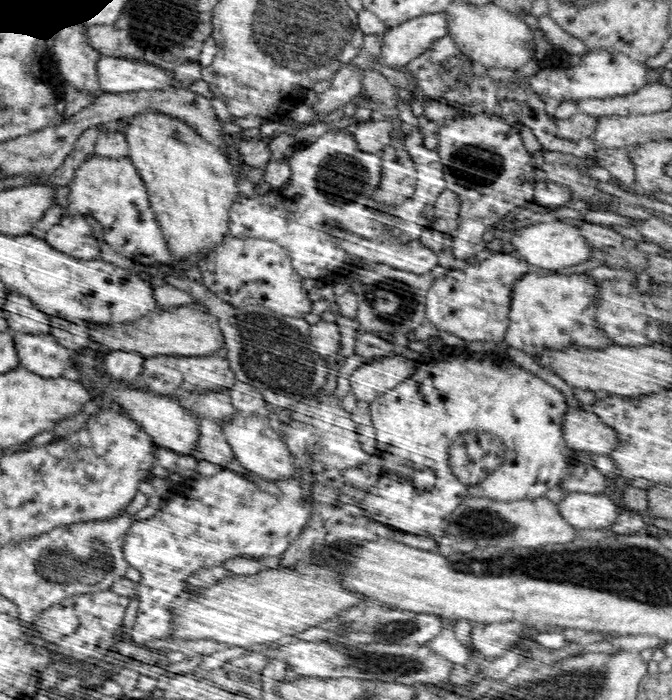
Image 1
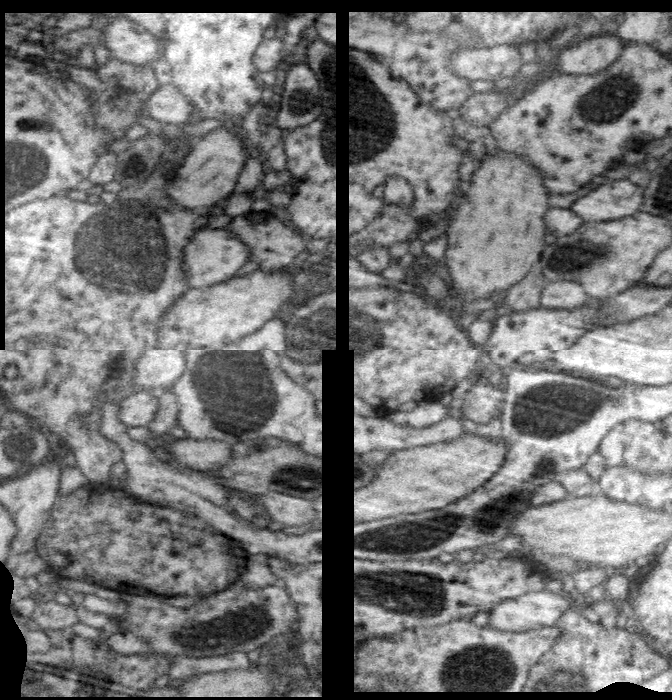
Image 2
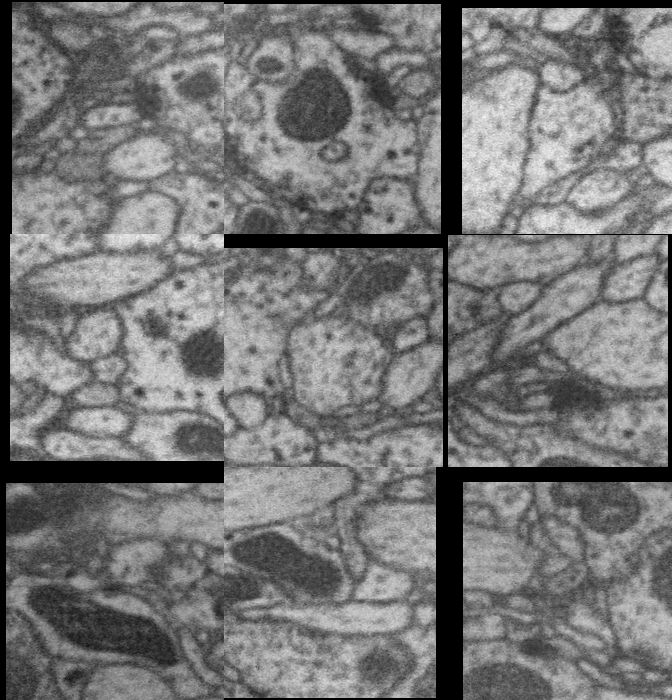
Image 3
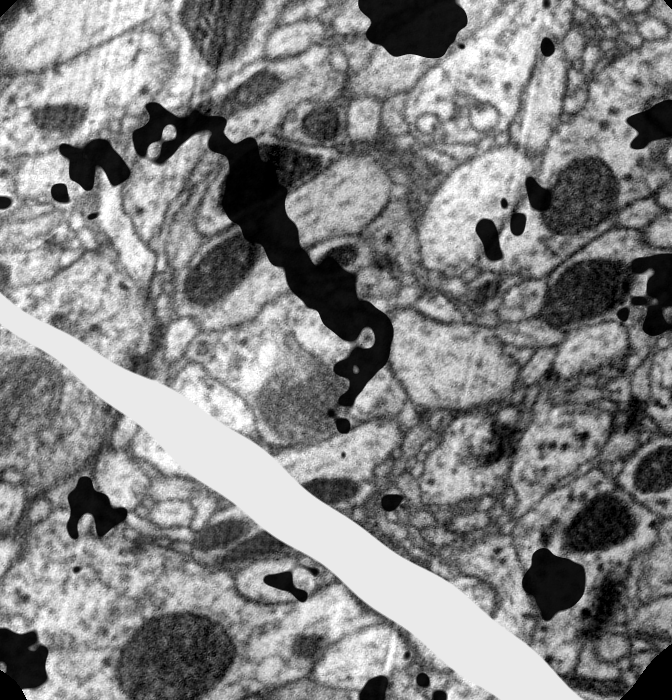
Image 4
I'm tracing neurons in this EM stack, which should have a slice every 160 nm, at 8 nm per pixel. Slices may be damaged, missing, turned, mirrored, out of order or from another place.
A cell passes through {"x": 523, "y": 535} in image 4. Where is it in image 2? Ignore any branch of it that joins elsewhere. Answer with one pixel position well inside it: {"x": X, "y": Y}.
{"x": 424, "y": 60}

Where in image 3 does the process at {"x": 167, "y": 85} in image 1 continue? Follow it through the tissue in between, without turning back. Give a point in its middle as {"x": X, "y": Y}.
{"x": 566, "y": 13}

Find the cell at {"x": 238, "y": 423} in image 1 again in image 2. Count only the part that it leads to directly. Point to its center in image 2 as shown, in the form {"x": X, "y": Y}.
{"x": 520, "y": 340}

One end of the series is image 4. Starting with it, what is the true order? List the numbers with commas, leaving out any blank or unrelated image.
4, 2, 3, 1

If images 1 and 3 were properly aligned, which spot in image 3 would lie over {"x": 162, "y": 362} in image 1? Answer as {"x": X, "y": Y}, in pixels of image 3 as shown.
{"x": 487, "y": 293}

